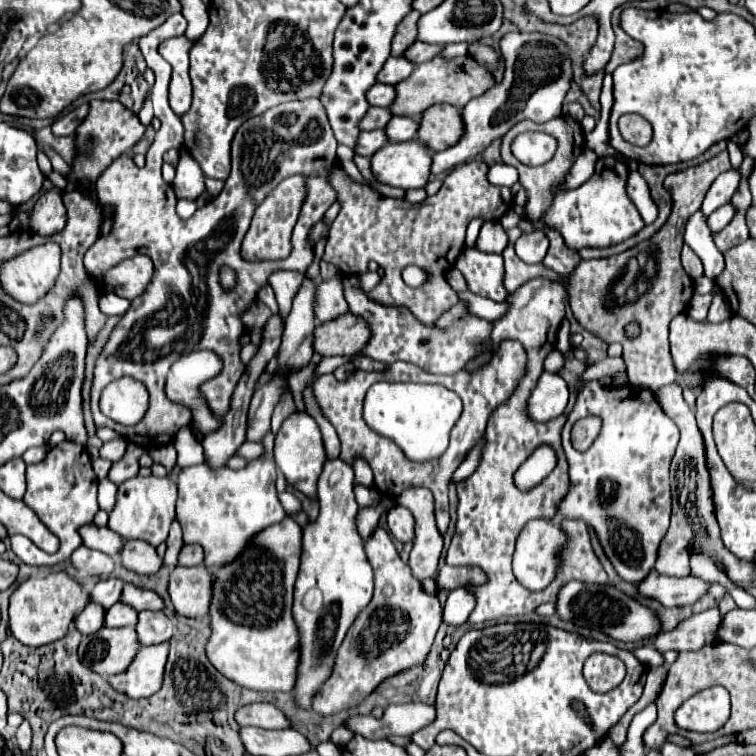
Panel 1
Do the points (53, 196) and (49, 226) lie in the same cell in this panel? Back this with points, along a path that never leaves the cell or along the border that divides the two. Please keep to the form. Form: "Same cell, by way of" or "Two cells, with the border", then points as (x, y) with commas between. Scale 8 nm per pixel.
Same cell, by way of (43, 223)

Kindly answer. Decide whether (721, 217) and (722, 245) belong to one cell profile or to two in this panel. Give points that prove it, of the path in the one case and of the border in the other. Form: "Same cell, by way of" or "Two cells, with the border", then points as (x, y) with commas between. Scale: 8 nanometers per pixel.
Two cells, with the border (713, 237), (719, 232), (721, 232), (725, 227), (727, 227), (729, 223), (731, 223), (735, 216), (736, 209)

